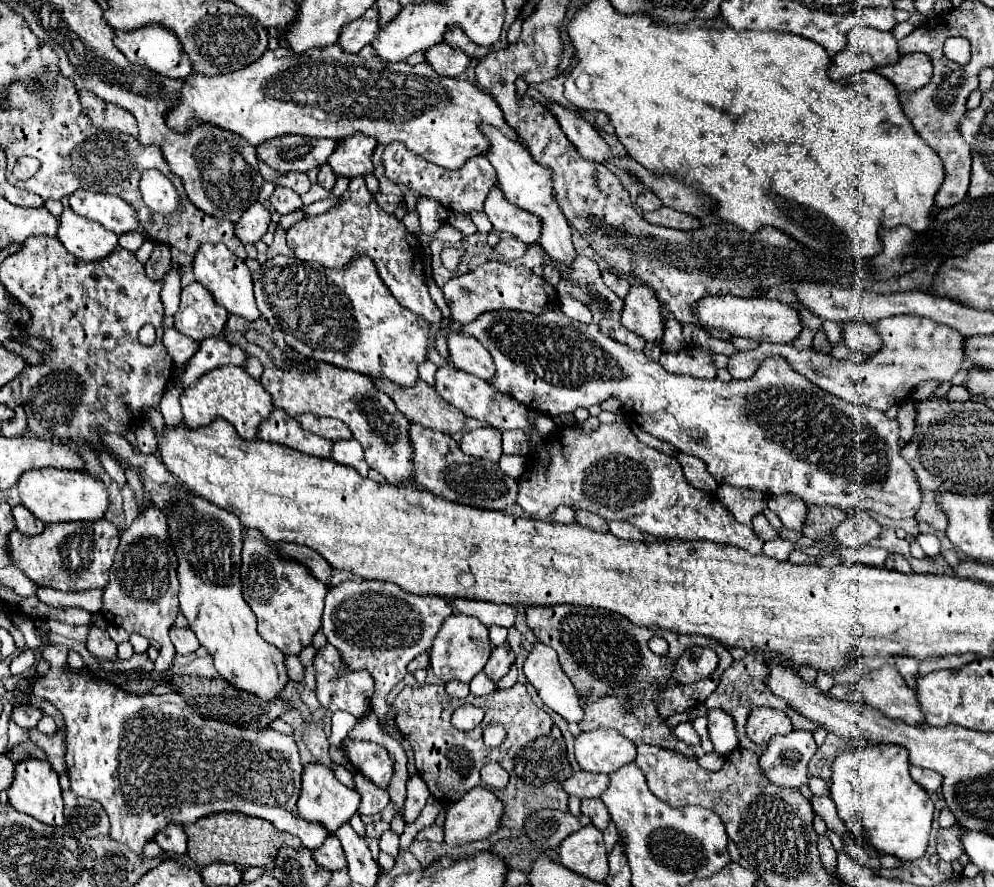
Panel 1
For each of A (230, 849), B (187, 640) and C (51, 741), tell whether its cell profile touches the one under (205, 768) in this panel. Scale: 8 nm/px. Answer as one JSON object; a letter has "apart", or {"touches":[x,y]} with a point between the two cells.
{"A":{"touches":[250,816]},"B":"apart","C":{"touches":[66,749]}}

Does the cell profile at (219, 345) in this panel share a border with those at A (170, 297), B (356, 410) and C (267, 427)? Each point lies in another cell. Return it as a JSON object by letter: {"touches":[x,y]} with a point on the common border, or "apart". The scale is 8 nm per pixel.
{"A":"apart","B":{"touches":[236,344]},"C":"apart"}

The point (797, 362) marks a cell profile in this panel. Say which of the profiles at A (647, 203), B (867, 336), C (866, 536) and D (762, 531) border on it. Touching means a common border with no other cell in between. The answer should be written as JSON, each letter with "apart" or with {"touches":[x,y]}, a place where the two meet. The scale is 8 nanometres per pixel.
{"A":"apart","B":{"touches":[880,341]},"C":"apart","D":"apart"}

